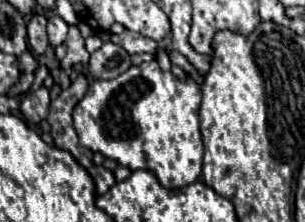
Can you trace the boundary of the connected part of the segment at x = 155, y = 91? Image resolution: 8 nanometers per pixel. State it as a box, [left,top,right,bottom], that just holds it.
[73,60,203,190]

